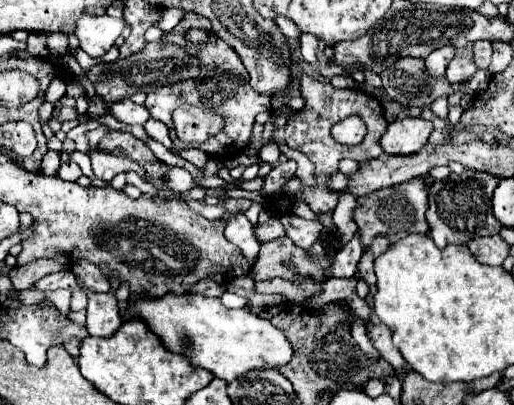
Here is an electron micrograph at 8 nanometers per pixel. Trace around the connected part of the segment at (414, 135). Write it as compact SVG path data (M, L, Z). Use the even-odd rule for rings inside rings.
M407 116L389 124L387 132L381 136L381 146L387 154L413 154L421 150L433 132L433 122L425 118Z

